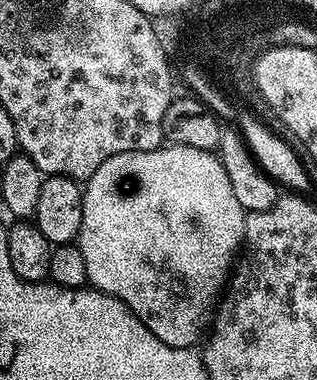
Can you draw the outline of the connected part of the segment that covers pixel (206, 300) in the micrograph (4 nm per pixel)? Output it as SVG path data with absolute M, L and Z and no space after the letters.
M165 143L155 151L127 151L119 155L111 155L111 159L107 159L107 163L103 163L99 171L95 171L95 175L91 175L88 181L84 182L81 198L83 223L75 244L83 251L83 259L87 262L88 284L98 289L100 293L106 293L123 301L126 307L144 323L147 331L151 331L151 335L155 335L163 343L176 349L194 348L198 344L196 341L200 342L210 332L219 298L231 276L229 268L233 265L233 256L236 255L237 249L239 253L245 240L246 212L235 200L235 194L231 191L231 179L227 179L227 171L223 171L223 163L218 159L216 152L199 147Z

